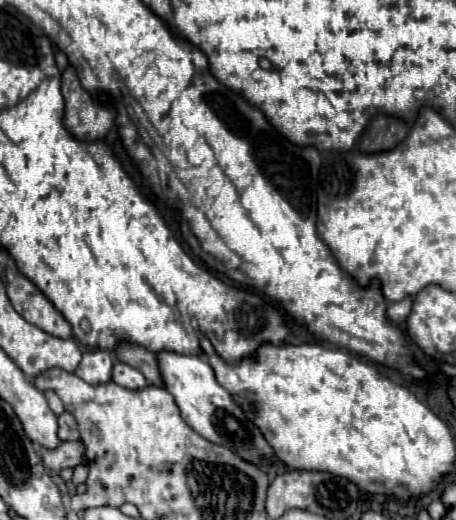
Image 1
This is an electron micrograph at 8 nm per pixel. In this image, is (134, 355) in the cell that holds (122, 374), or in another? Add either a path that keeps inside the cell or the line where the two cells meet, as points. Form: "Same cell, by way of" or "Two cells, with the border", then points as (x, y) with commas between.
Two cells, with the border (116, 360), (129, 364), (132, 368), (136, 368), (136, 370), (142, 372), (144, 378), (146, 378), (149, 385)

